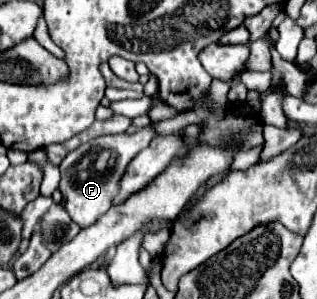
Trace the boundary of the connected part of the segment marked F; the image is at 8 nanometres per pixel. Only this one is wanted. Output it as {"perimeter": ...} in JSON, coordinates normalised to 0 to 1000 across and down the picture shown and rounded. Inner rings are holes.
{"perimeter":[[[483,411],[438,431],[420,452],[413,445],[325,452],[325,458],[306,458],[306,465],[268,478],[243,505],[224,505],[199,532],[186,639],[199,652],[192,679],[211,699],[230,746],[243,746],[249,759],[281,759],[287,746],[300,746],[319,726],[319,712],[344,706],[344,692],[356,686],[356,652],[369,652],[369,612],[382,612],[382,585],[394,579],[394,559],[413,545],[413,532],[438,505],[451,505],[476,478],[476,465],[489,452],[495,445],[483,431]],[[300,545],[356,545],[356,579],[344,565],[306,565]]]}

